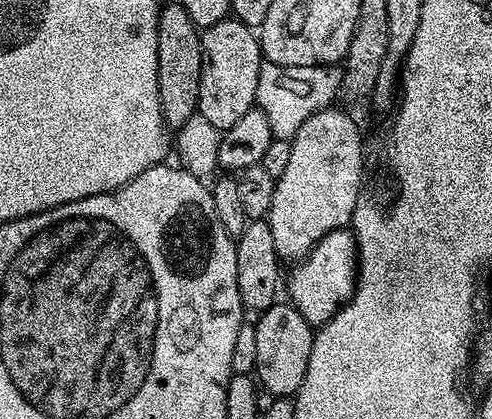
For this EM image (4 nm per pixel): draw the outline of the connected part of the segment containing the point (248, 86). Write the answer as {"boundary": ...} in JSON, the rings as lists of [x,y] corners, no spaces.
{"boundary":[[[234,16],[223,18],[217,24],[206,27],[203,40],[203,75],[199,89],[197,113],[209,120],[212,131],[222,132],[233,128],[241,116],[256,105],[257,80],[265,61],[256,31]]]}

